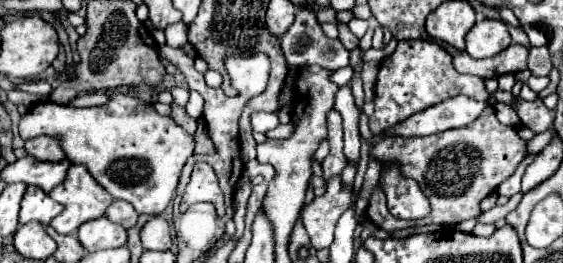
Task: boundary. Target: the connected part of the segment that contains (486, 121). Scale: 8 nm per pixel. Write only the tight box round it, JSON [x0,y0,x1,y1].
[366,107,528,233]

